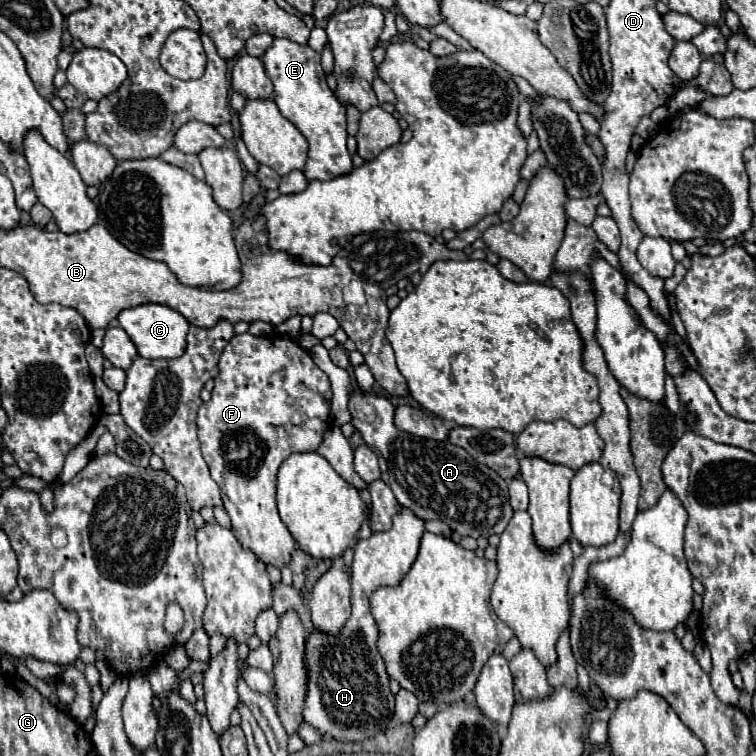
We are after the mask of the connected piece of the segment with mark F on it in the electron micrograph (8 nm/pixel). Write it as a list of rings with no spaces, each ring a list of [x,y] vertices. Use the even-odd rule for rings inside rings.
[[[239,333],[235,335],[223,349],[221,359],[217,363],[217,377],[215,377],[215,387],[211,391],[211,399],[207,403],[203,403],[197,411],[197,427],[199,427],[199,443],[201,443],[201,451],[203,457],[211,469],[211,477],[217,481],[217,485],[221,487],[221,497],[223,497],[223,505],[233,521],[233,533],[235,537],[243,543],[243,547],[251,549],[263,563],[273,563],[277,567],[283,567],[285,563],[291,561],[291,553],[295,549],[295,539],[291,537],[289,529],[283,525],[283,521],[279,519],[279,511],[277,511],[277,503],[275,503],[275,477],[277,477],[277,469],[279,465],[291,455],[291,453],[301,453],[301,451],[317,451],[317,447],[323,441],[323,433],[325,429],[331,427],[331,417],[329,417],[329,407],[331,407],[331,385],[329,385],[329,377],[313,363],[311,353],[305,351],[295,339],[291,337],[281,337],[279,333],[273,335],[263,335],[263,337],[255,337],[251,333]]]

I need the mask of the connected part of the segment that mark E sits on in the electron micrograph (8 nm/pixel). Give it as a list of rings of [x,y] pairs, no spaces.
[[[273,39],[271,47],[261,55],[267,77],[273,81],[277,103],[283,117],[287,117],[307,139],[309,159],[305,165],[305,177],[329,181],[333,177],[345,175],[353,169],[351,157],[347,153],[347,131],[345,131],[345,107],[335,99],[333,91],[325,83],[325,73],[319,63],[321,55],[309,45],[299,45],[289,39]]]

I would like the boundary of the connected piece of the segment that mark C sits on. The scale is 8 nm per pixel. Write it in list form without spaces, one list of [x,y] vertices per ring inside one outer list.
[[[145,303],[145,305],[129,307],[117,315],[117,321],[119,321],[119,327],[123,327],[125,333],[131,337],[131,341],[135,343],[141,357],[173,359],[173,357],[181,357],[185,351],[185,345],[187,345],[185,337],[189,331],[189,323],[181,313],[177,313],[175,309],[171,309],[167,305]]]

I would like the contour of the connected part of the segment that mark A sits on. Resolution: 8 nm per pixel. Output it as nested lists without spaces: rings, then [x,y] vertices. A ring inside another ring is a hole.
[[[353,389],[349,411],[353,415],[351,423],[365,443],[387,459],[391,475],[389,487],[403,507],[411,509],[423,521],[441,519],[459,535],[471,535],[475,539],[489,537],[491,533],[501,535],[505,531],[513,509],[509,505],[507,481],[493,469],[477,463],[465,449],[449,441],[431,441],[399,431],[393,423],[395,407],[381,395]]]

